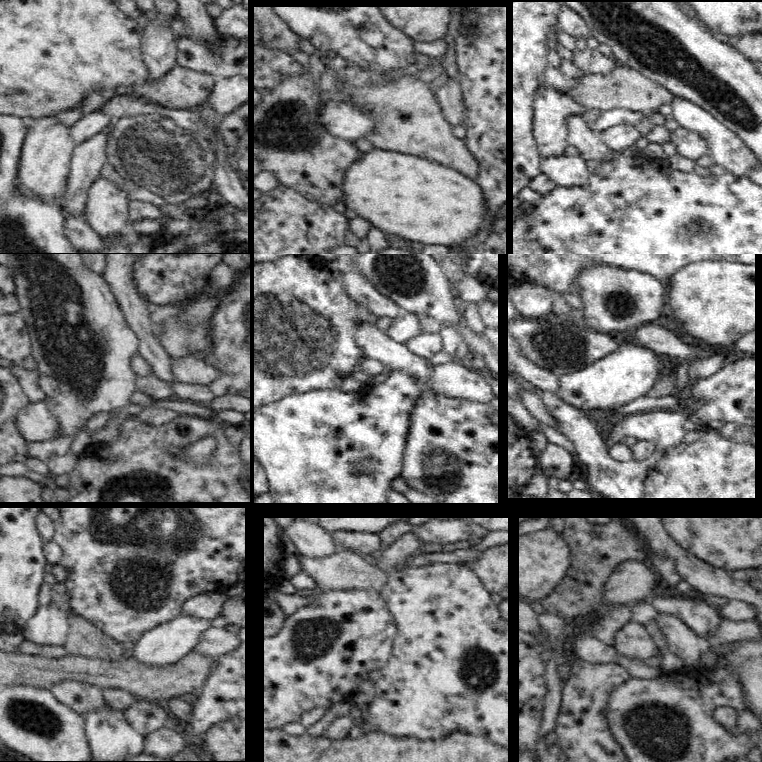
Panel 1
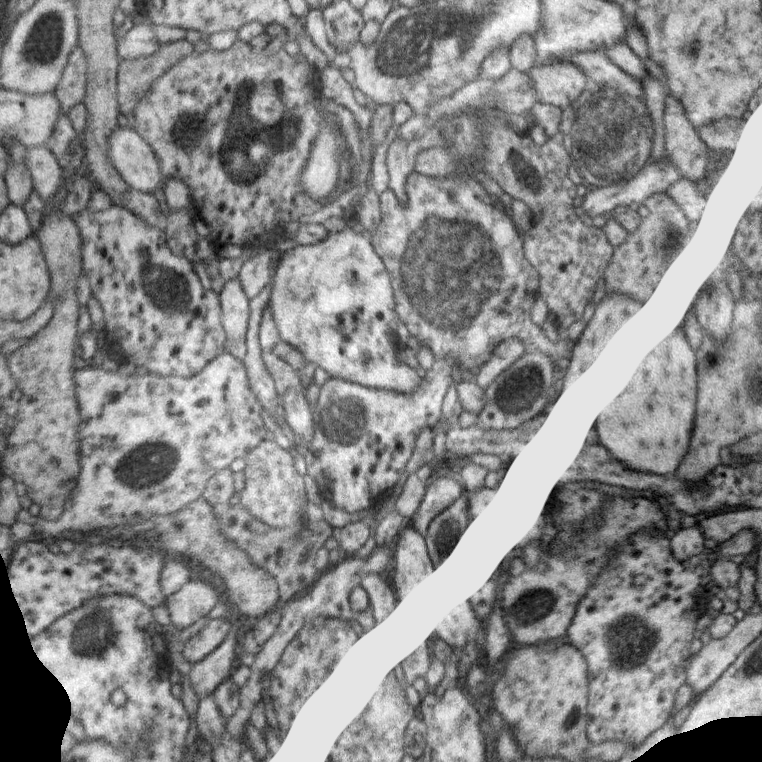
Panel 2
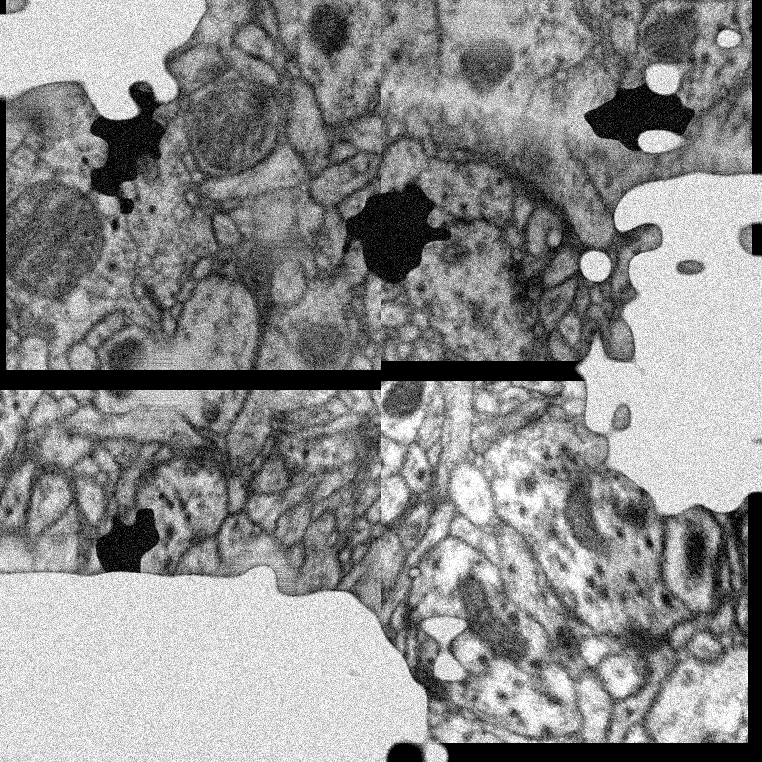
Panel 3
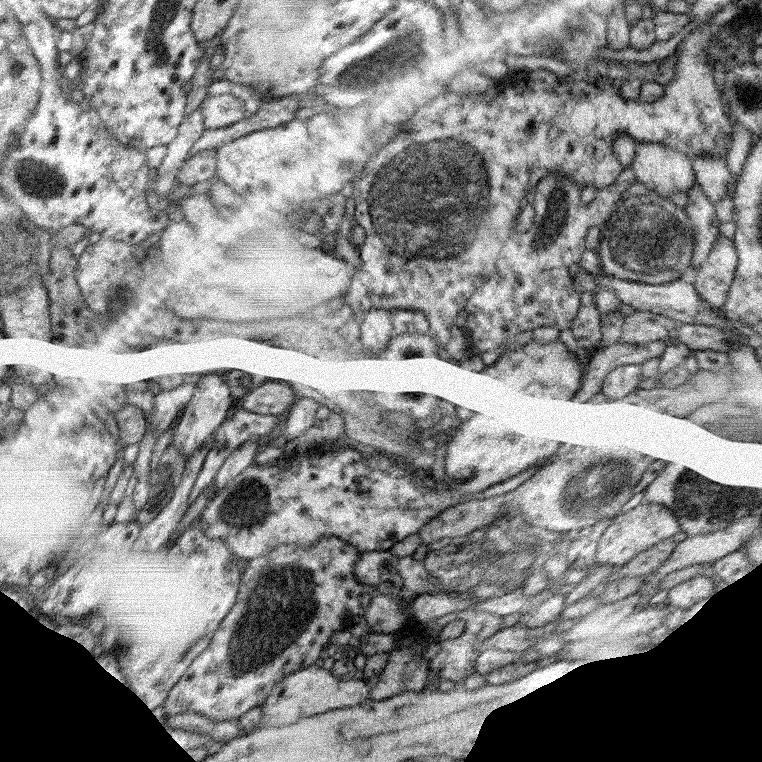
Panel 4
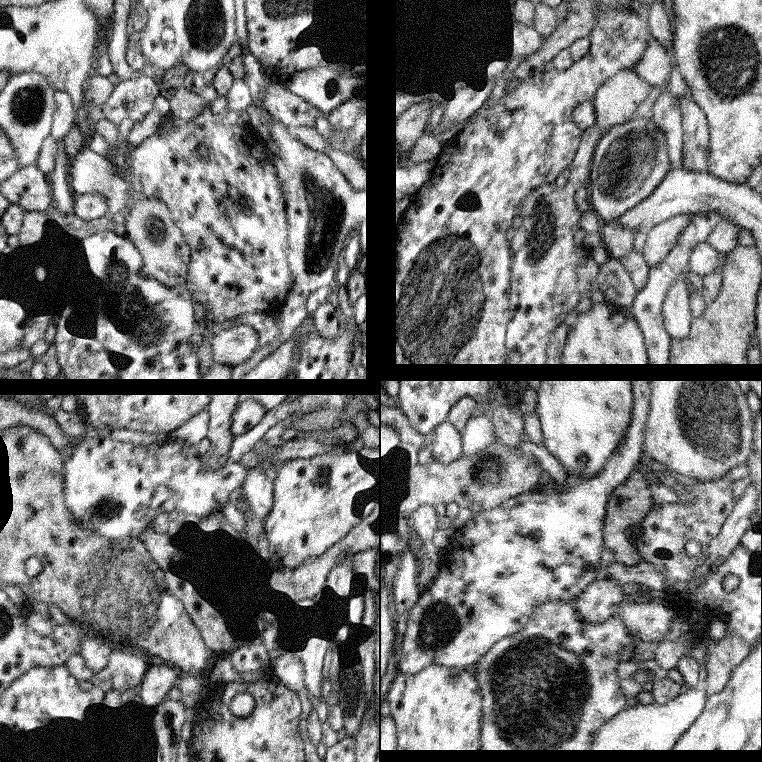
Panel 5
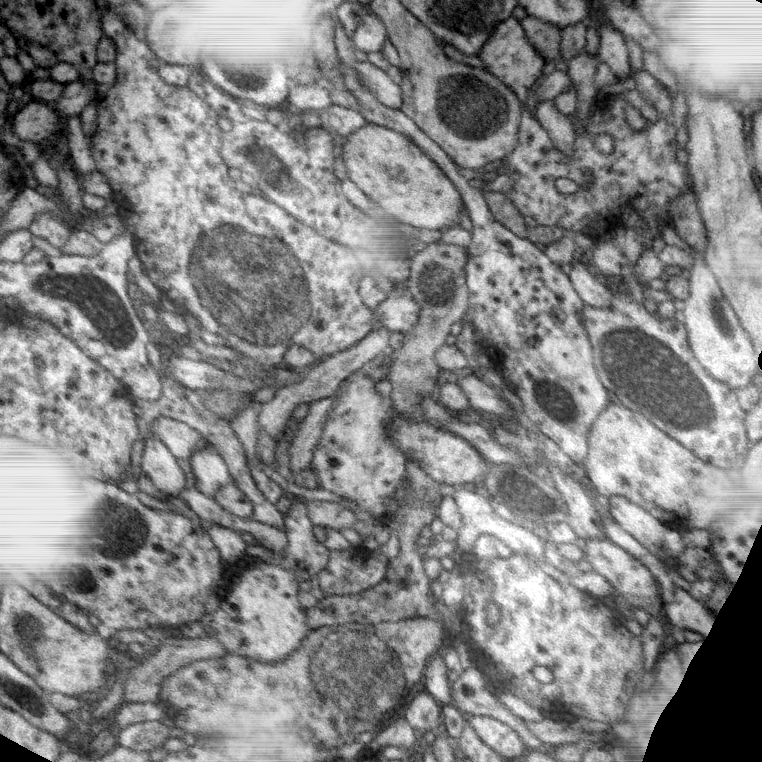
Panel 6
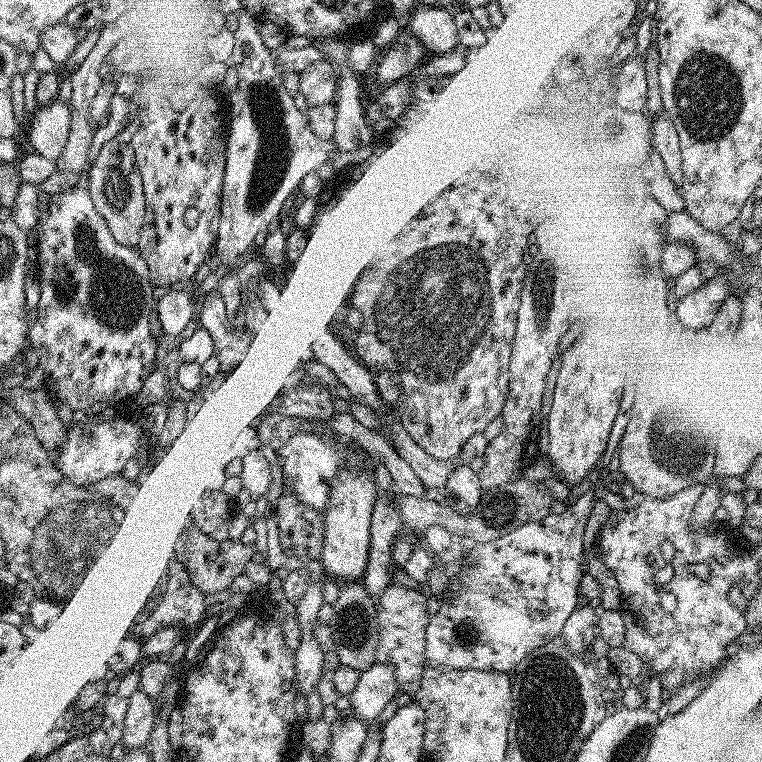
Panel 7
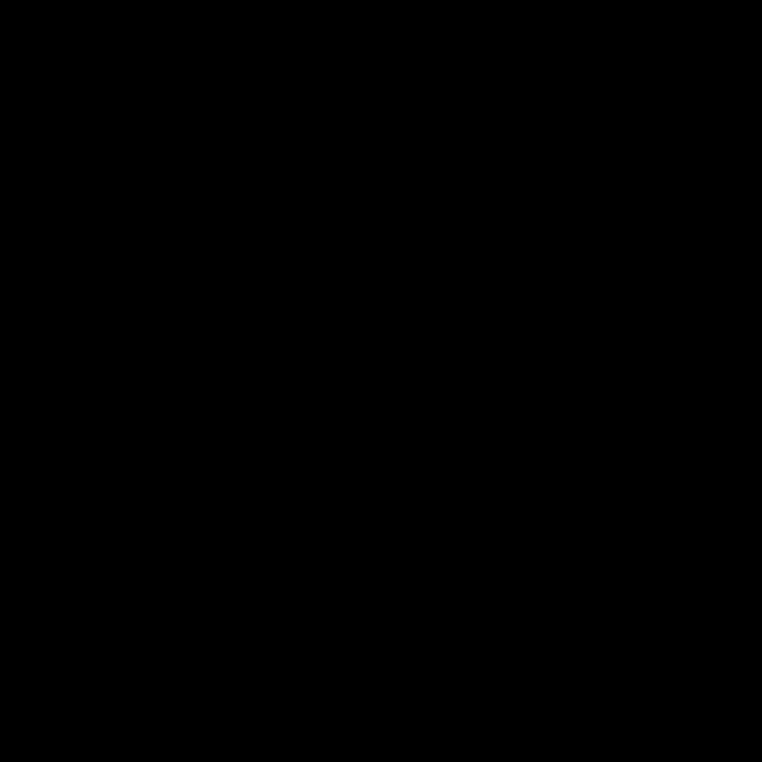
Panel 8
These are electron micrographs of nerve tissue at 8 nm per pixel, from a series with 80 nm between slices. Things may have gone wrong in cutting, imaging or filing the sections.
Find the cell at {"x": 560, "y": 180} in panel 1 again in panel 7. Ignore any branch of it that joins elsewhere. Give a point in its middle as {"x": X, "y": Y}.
{"x": 579, "y": 631}

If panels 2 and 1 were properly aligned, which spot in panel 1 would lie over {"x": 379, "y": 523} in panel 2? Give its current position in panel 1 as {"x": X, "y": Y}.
{"x": 544, "y": 432}

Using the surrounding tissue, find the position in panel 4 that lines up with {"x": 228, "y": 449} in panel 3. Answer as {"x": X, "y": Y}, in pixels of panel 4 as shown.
{"x": 444, "y": 515}

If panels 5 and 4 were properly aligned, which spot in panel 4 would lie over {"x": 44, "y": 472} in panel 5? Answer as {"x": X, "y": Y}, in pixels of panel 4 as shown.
{"x": 17, "y": 108}

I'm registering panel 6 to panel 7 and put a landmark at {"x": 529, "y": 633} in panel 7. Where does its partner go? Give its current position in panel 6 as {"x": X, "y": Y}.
{"x": 574, "y": 345}

